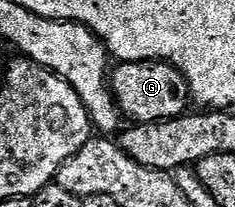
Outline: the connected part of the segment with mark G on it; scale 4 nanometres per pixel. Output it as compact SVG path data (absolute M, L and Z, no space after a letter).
M117 62L111 70L111 89L122 115L134 123L171 120L191 106L187 80L170 62Z

